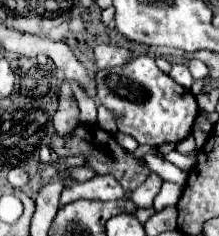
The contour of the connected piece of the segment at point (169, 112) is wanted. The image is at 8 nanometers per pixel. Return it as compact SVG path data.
M135 57L129 63L121 65L121 67L111 67L109 71L97 71L95 75L95 89L97 89L97 99L101 105L105 105L113 115L115 115L115 123L119 127L121 133L127 133L131 137L135 137L141 145L149 143L159 147L161 143L179 143L183 141L191 129L193 123L199 115L199 105L195 101L195 95L181 87L179 83L175 83L167 73L163 73L157 65L155 59L151 57Z

